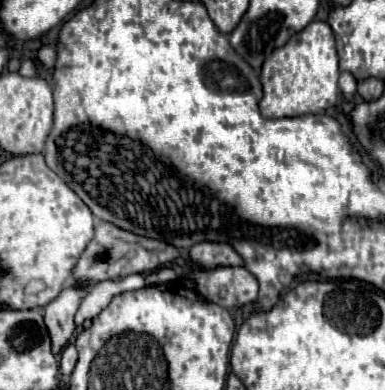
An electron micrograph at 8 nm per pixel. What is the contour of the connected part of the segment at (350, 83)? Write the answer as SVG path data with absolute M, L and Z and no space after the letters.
M343 71L341 77L339 77L339 87L341 87L343 95L345 95L347 99L351 99L351 97L355 95L355 89L357 89L357 79L355 79L349 71Z

